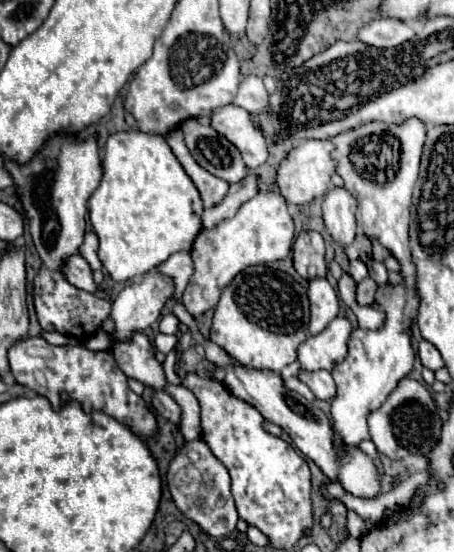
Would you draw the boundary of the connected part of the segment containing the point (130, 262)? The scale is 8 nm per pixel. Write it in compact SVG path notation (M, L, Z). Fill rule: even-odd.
M122 131L110 135L106 141L102 155L102 181L88 201L88 211L94 233L100 239L98 257L104 269L114 281L130 281L156 269L172 253L192 249L194 239L200 233L202 199L164 137L142 131Z

